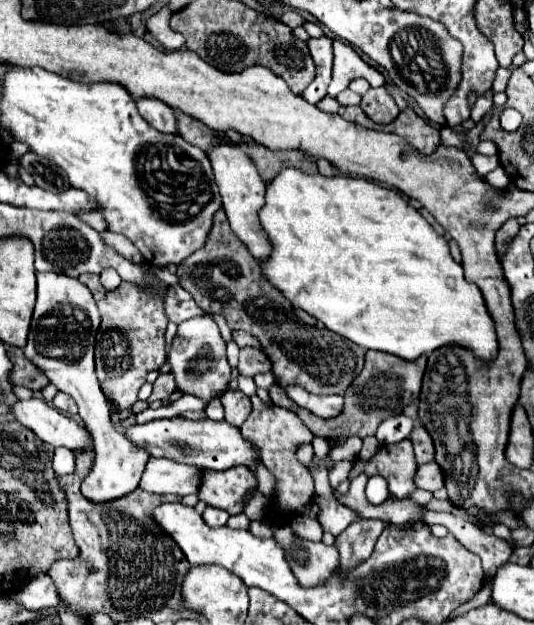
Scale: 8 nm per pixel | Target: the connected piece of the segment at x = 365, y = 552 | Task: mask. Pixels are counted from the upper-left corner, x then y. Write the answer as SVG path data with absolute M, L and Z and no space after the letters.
M361 519L351 523L337 539L335 547L341 553L341 569L347 575L353 567L361 565L369 559L373 553L375 541L381 535L381 531L387 527L387 523L377 519Z

